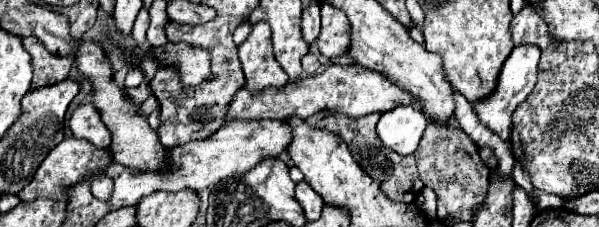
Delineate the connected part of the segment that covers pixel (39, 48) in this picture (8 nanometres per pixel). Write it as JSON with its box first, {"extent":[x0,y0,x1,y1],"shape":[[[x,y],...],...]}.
{"extent":[22,36,74,88],"shape":[[[34,36],[22,38],[22,44],[26,52],[32,56],[32,66],[34,66],[32,88],[42,88],[46,84],[56,84],[68,78],[70,68],[74,64],[74,56],[56,56],[48,52],[44,44]]]}

